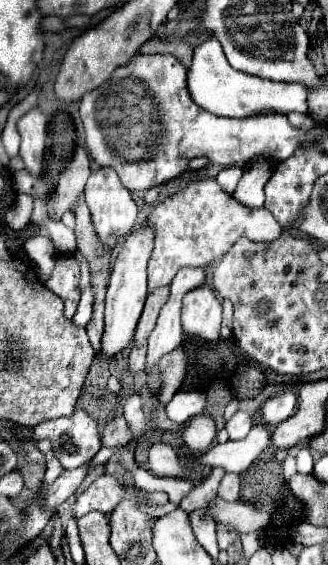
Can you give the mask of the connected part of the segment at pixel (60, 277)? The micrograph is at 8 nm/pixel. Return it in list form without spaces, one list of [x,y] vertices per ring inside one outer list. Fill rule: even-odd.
[[[61,255],[55,263],[53,273],[45,281],[45,287],[59,295],[65,303],[65,317],[73,319],[81,297],[79,289],[79,261],[73,255]]]

